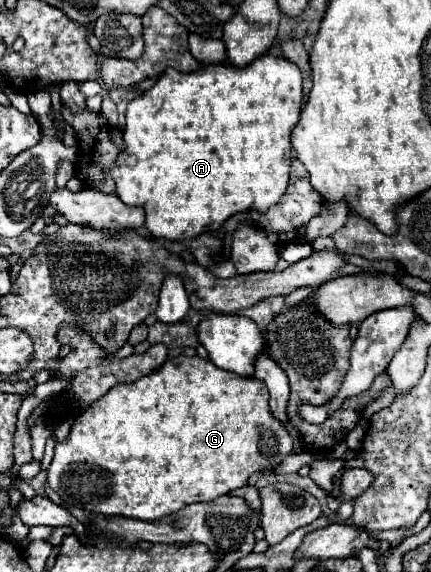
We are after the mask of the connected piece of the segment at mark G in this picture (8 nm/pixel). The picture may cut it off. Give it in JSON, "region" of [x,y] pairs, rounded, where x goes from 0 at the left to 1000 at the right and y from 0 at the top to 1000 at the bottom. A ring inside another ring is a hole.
{"region":[[[418,621],[418,624],[390,624],[385,635],[367,649],[348,652],[343,659],[329,659],[311,670],[274,673],[274,677],[255,680],[237,698],[218,701],[200,719],[190,719],[167,743],[158,771],[130,774],[130,781],[125,781],[125,802],[121,802],[121,813],[111,816],[111,844],[153,879],[186,886],[204,897],[283,900],[283,904],[311,904],[311,907],[329,907],[329,911],[367,911],[394,897],[408,897],[413,890],[422,890],[432,883],[464,879],[464,876],[497,876],[510,865],[524,865],[524,862],[538,862],[543,855],[566,851],[585,827],[594,827],[613,816],[650,813],[659,806],[659,799],[673,792],[677,792],[677,767],[673,767],[664,747],[654,747],[654,740],[645,740],[626,726],[617,673],[608,666],[561,663],[557,656],[543,656],[534,649],[515,649],[492,631],[464,628],[459,621],[455,624]]]}

